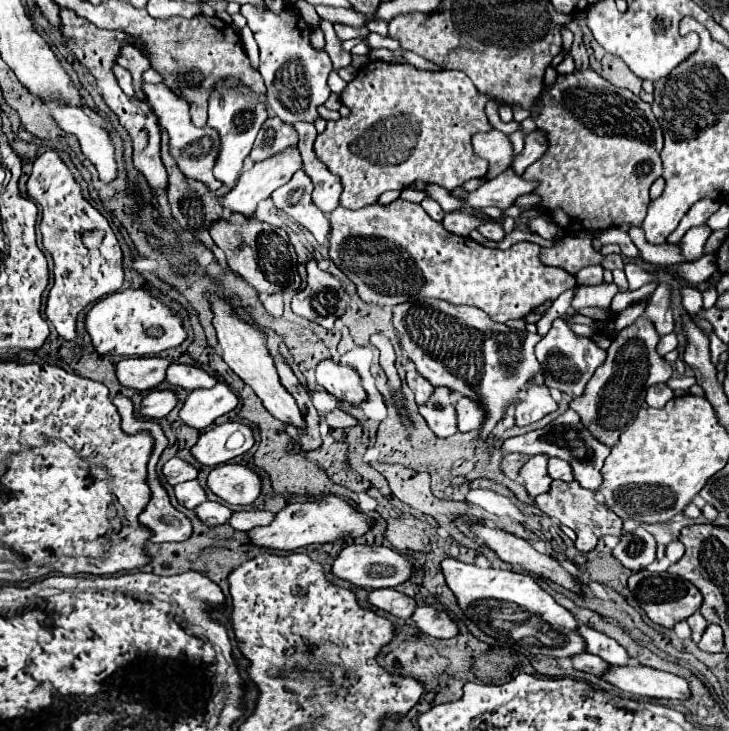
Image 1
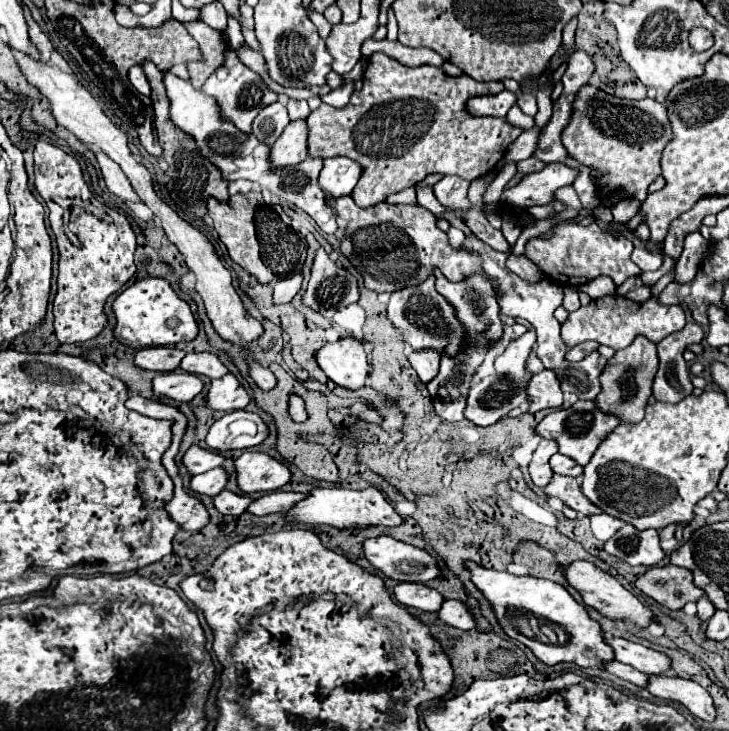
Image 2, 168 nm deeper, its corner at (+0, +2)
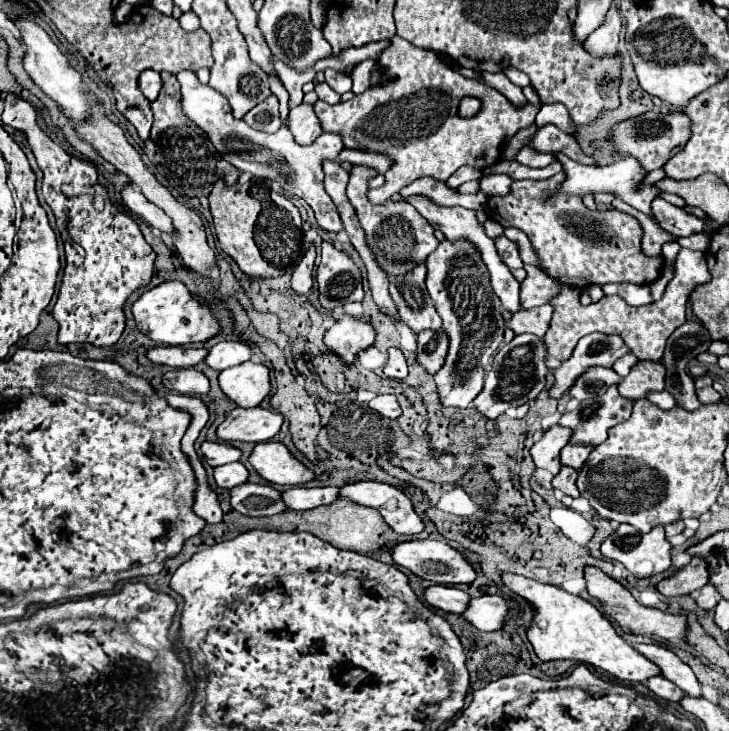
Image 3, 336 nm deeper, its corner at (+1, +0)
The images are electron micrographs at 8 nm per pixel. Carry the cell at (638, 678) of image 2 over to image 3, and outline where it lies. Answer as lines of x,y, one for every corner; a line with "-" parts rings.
662,676
650,678
650,680
646,680
644,684
646,684
656,696
660,696
660,698
664,698
664,700
670,700
670,702
680,702
682,696
684,696
684,692
682,692
678,686
674,686
670,680
666,680
666,678
662,678

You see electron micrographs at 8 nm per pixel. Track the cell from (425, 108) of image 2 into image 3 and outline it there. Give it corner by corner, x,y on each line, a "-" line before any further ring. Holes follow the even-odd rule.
400,36
390,42
378,60
388,76
382,86
368,88
364,94
334,106
322,100
316,102
316,116
324,132
342,134
346,148
382,152
394,158
394,166
386,172
386,184
368,190
370,202
386,202
400,188
422,176
448,180
464,164
484,170
500,160
506,134
516,134
534,124
540,106
530,102
514,106
486,82
464,78
444,64
436,52
418,48
-
466,96
478,98
482,104
478,114
470,118
458,116
458,104

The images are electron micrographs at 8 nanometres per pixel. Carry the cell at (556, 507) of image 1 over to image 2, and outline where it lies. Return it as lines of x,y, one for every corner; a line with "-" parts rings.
553,474
551,482
543,488
545,496
557,496
563,500
565,506
573,508
575,512
583,514
583,516
595,516
601,514
601,508
597,508
591,500
587,500
579,488
579,480
577,478
567,478
567,476
557,476

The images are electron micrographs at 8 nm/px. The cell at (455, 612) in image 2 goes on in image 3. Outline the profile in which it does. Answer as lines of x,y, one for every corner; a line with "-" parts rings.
494,594
494,596
480,596
472,598
472,606
464,612
464,618
472,622
482,632
502,630
506,624
506,616
510,612
510,604
506,598

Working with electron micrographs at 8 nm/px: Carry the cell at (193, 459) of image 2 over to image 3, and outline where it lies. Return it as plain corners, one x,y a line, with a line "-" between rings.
204,442
202,454
210,466
222,466
222,464
240,460
242,450
236,448
234,444
228,444
228,442

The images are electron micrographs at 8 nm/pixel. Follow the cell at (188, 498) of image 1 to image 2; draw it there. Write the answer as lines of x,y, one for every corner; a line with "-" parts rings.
215,468
209,470
205,474
197,474
191,478
189,482
189,490
195,494
205,494
205,496
217,496
217,492
221,492
225,488
227,482
227,474
223,468

